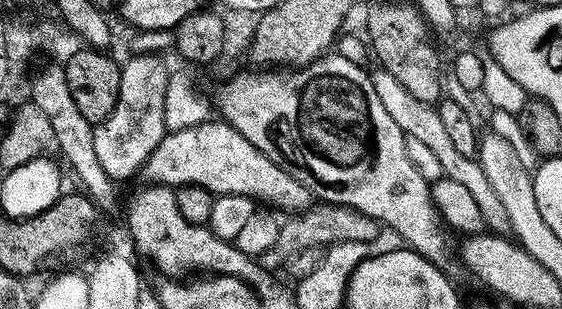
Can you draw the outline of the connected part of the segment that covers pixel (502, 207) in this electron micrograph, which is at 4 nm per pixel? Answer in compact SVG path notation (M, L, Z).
M376 68L371 73L371 82L374 85L374 91L380 96L381 104L385 107L385 111L392 116L393 121L401 127L403 133L407 137L420 140L425 147L431 148L433 155L440 160L443 175L453 179L456 183L461 183L473 194L477 207L481 207L484 226L500 235L510 234L512 214L507 213L507 205L503 202L502 195L499 194L502 192L493 183L489 183L488 176L485 175L485 171L482 170L475 157L466 157L459 154L454 143L451 142L445 126L442 125L438 108L414 98L405 87L399 84L393 75L389 75L384 69Z

